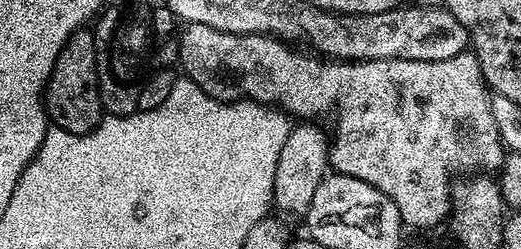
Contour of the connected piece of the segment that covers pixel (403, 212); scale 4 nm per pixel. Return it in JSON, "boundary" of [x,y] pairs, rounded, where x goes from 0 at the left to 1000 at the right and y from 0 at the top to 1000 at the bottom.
{"boundary":[[[361,92],[353,108],[355,124],[345,124],[340,153],[340,229],[344,265],[349,265],[353,309],[363,313],[397,386],[417,394],[422,410],[453,410],[468,382],[476,406],[499,410],[526,434],[537,434],[553,450],[570,482],[608,482],[614,458],[624,458],[647,410],[647,510],[635,522],[635,582],[631,594],[630,663],[649,699],[664,699],[691,731],[702,731],[706,747],[716,747],[727,775],[741,779],[766,843],[766,867],[779,912],[795,908],[800,924],[823,924],[829,908],[839,908],[846,888],[860,880],[866,859],[866,727],[862,731],[862,683],[877,667],[877,647],[885,635],[885,502],[900,486],[908,502],[908,522],[916,534],[916,651],[939,691],[954,691],[962,679],[965,647],[965,586],[956,566],[952,506],[944,482],[944,454],[939,442],[940,365],[935,357],[931,317],[923,305],[919,241],[914,217],[894,209],[873,225],[866,241],[835,241],[833,249],[814,249],[812,241],[712,241],[710,249],[666,249],[660,241],[618,241],[614,229],[599,225],[591,233],[585,217],[568,217],[562,201],[553,201],[545,165],[534,161],[512,137],[445,137],[443,129],[420,129],[413,112],[397,112],[397,96]]]}

